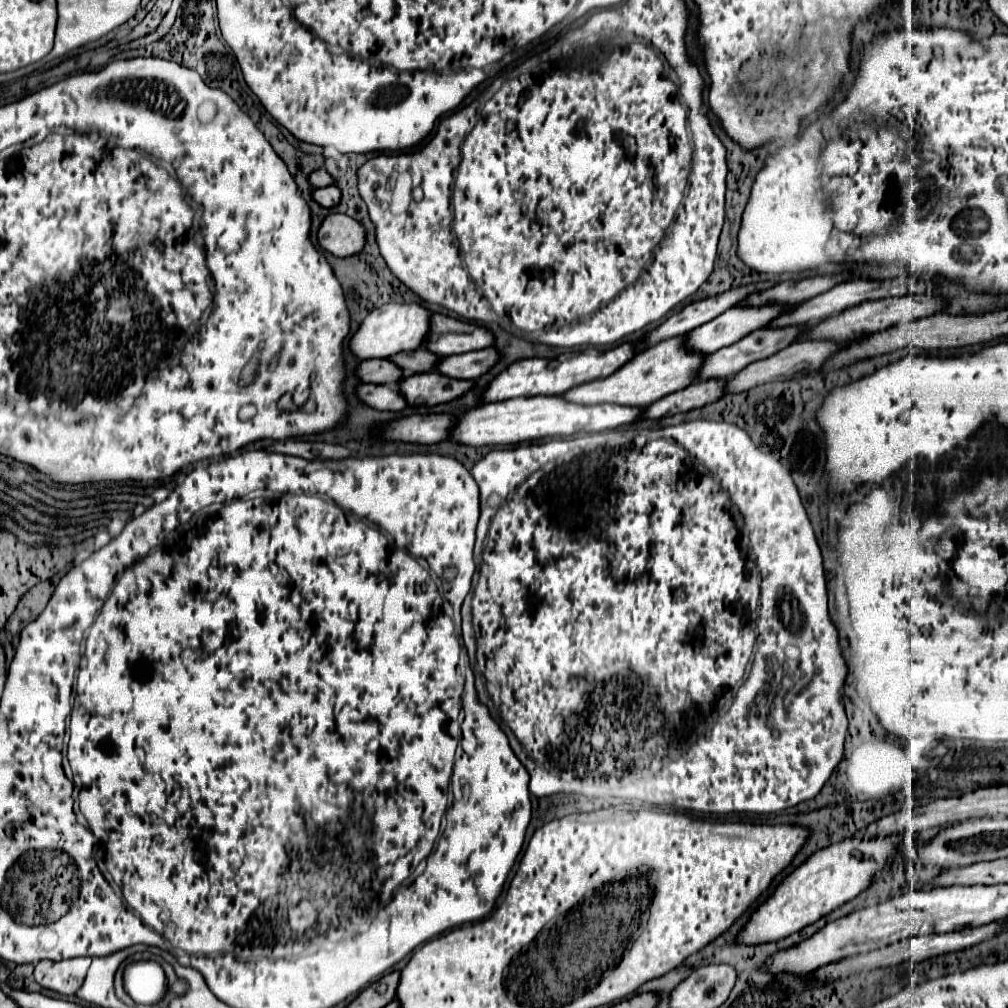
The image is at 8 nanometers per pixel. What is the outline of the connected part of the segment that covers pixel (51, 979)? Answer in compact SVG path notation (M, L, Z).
M70 959L70 961L40 961L34 969L34 979L44 989L56 991L60 995L76 995L84 983L90 959Z

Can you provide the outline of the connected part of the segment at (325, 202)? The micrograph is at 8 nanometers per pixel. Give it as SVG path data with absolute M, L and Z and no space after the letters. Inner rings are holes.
M330 185L330 187L324 187L324 189L316 189L312 193L314 201L318 201L322 207L336 207L340 203L340 189L336 185Z

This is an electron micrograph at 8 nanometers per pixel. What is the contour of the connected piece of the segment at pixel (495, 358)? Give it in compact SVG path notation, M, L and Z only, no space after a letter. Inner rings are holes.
M488 347L488 349L464 353L464 355L444 357L440 359L436 369L454 379L478 379L484 373L488 373L498 361L500 361L498 349Z

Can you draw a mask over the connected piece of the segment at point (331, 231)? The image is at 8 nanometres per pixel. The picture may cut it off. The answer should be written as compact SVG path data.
M328 215L318 231L318 243L336 257L358 255L366 245L364 225L348 215Z

